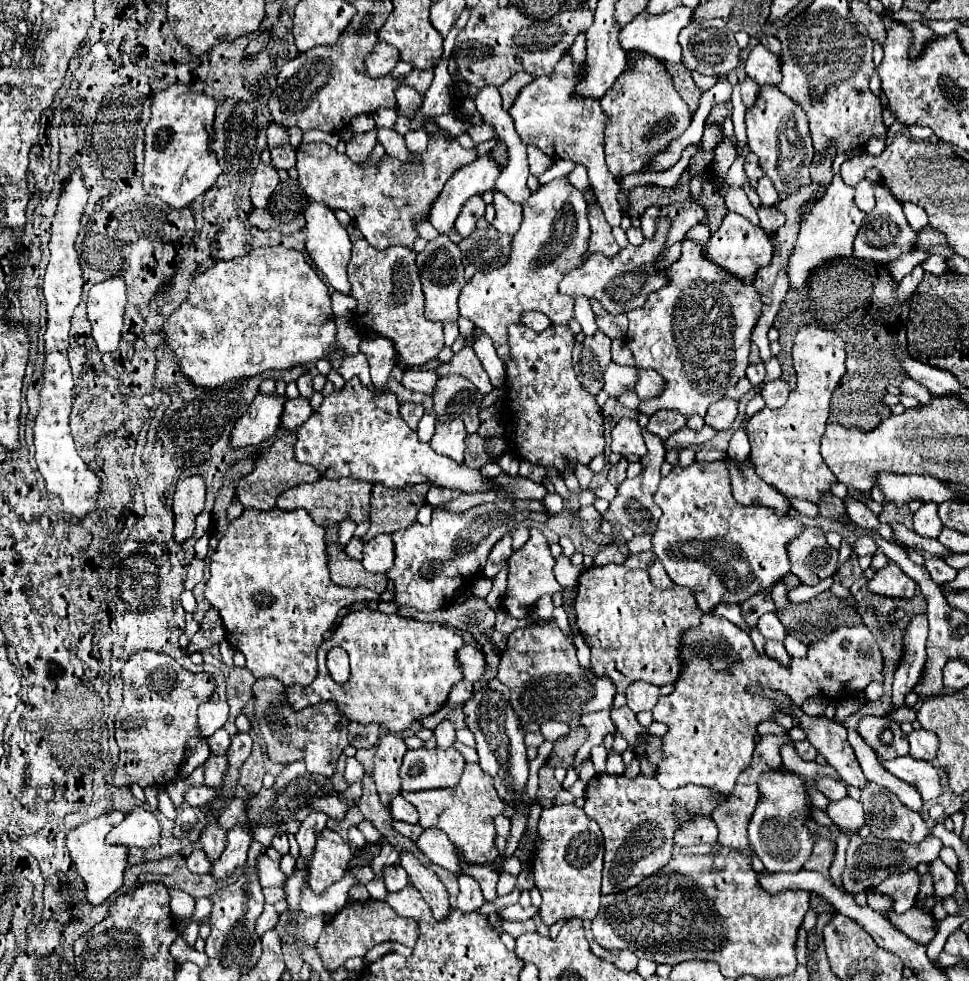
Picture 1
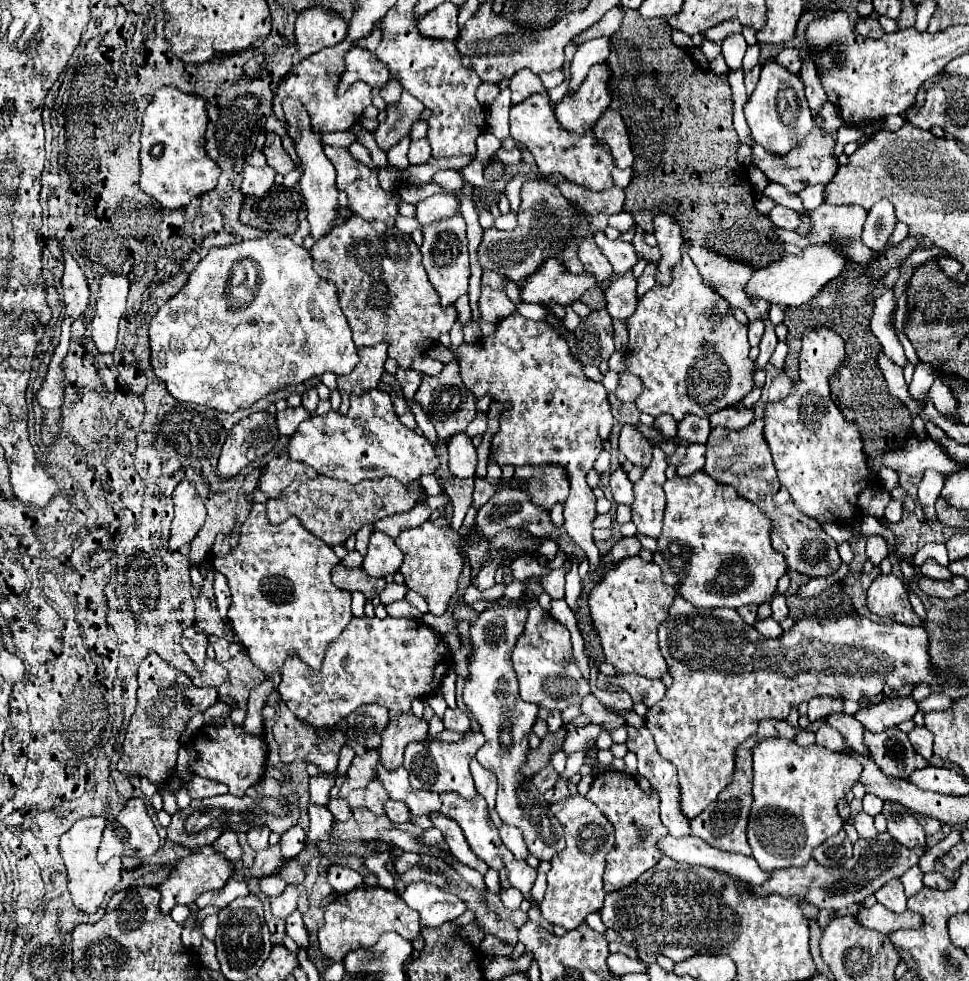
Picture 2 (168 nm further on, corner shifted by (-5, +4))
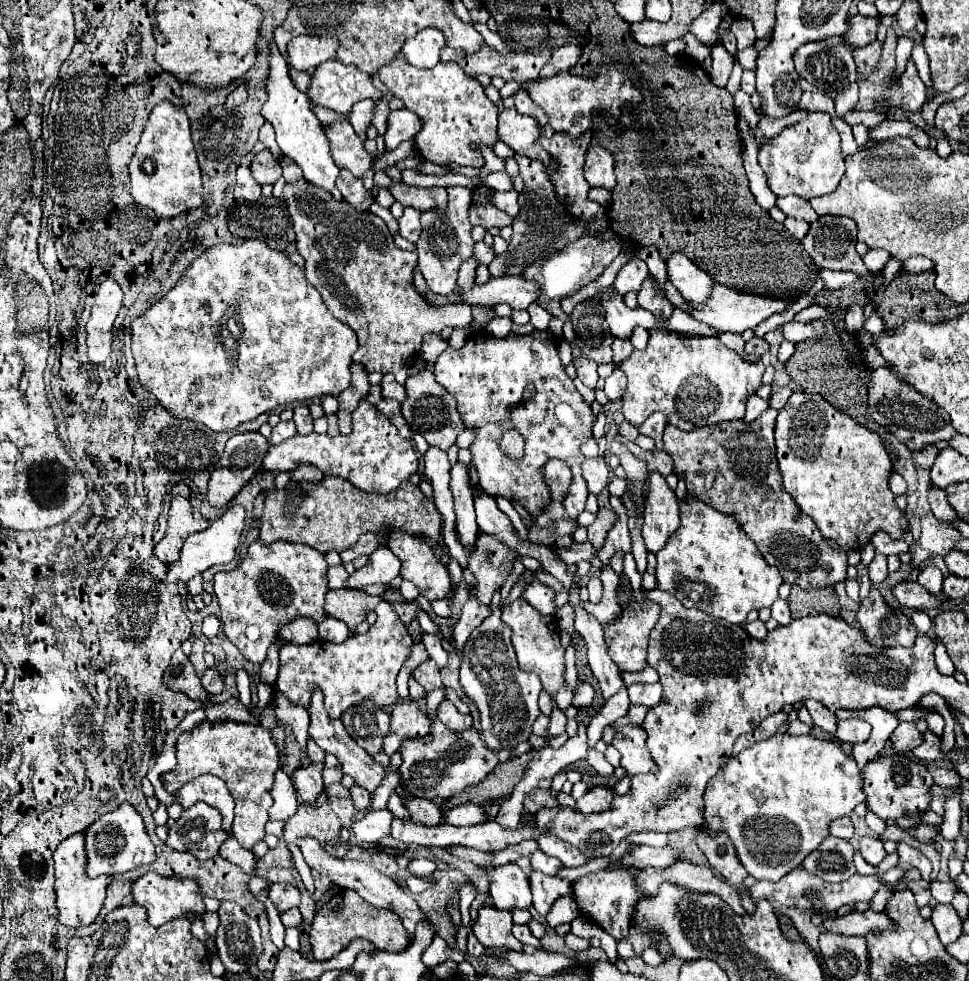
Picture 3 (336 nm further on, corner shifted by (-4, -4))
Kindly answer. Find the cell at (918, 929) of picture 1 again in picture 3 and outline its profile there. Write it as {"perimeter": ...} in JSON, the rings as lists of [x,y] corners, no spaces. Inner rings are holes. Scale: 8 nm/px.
{"perimeter":[[[867,909],[867,911],[851,911],[843,917],[833,917],[823,921],[823,927],[827,931],[833,933],[841,933],[841,935],[867,935],[869,931],[881,931],[885,927],[893,927],[893,923],[889,923],[889,917],[885,913]]]}

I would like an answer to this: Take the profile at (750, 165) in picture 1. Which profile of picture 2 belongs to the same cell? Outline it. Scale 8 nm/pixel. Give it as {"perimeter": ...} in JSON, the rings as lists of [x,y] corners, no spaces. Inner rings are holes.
{"perimeter":[[[824,103],[820,115],[824,119],[822,125],[814,125],[814,129],[810,131],[810,135],[806,137],[806,141],[802,143],[800,149],[792,149],[786,157],[778,157],[778,155],[770,155],[760,145],[754,145],[752,165],[756,165],[770,181],[784,185],[792,193],[798,193],[808,185],[832,181],[832,177],[836,173],[836,159],[834,159],[834,139],[830,135],[832,135],[832,131],[836,131],[842,125],[842,121],[840,121],[840,115],[832,103]]]}

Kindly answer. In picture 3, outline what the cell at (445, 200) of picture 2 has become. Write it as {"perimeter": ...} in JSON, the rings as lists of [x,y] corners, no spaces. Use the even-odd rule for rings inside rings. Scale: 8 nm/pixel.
{"perimeter":[[[405,207],[405,211],[403,211],[403,215],[399,217],[399,235],[403,237],[403,239],[407,239],[409,243],[417,243],[417,239],[419,239],[419,235],[421,235],[421,225],[419,225],[419,211],[417,209],[413,209],[413,207]]]}

